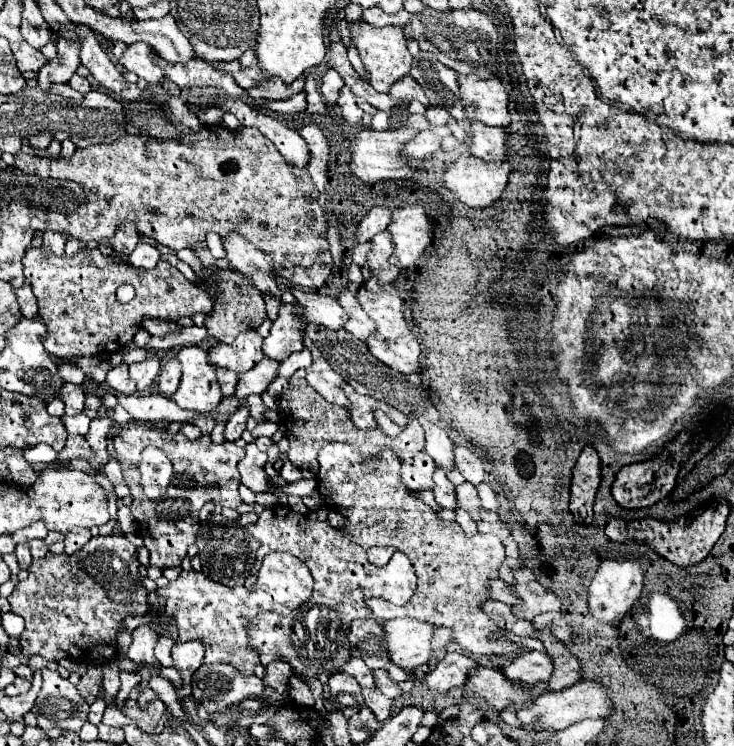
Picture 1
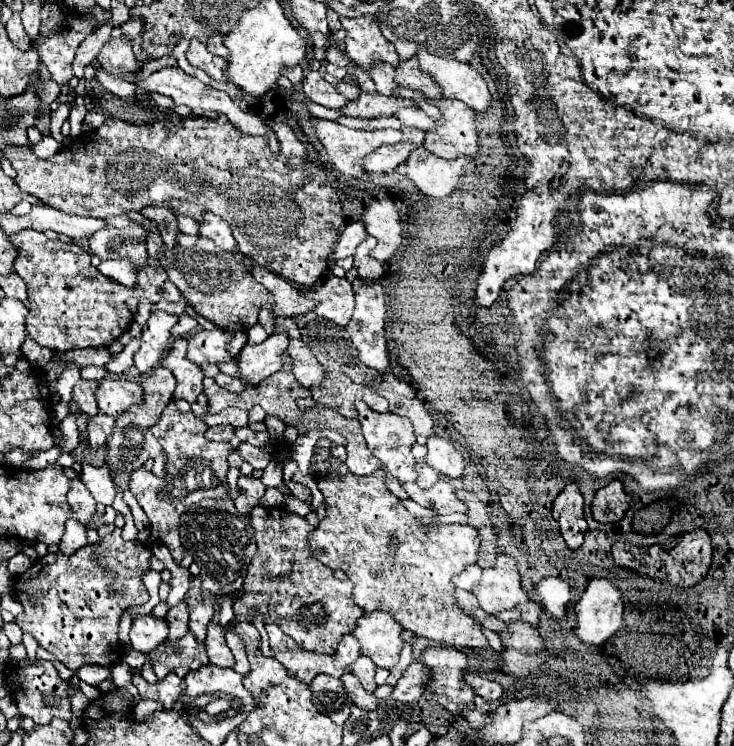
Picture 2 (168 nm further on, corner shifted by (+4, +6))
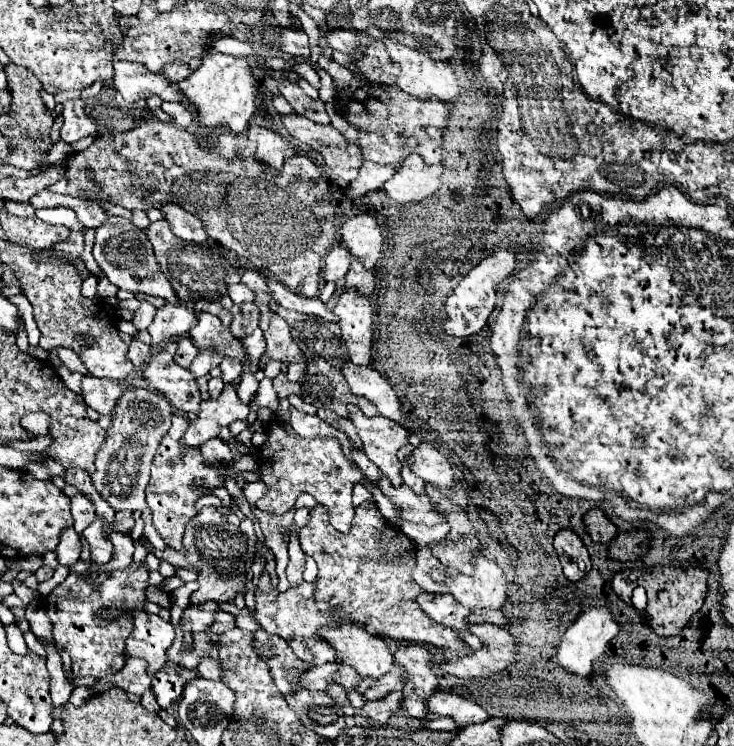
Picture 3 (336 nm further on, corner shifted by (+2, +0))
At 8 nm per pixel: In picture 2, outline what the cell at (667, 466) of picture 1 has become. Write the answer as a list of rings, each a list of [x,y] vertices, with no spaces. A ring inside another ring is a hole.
[[[611,479],[607,487],[601,487],[593,499],[593,517],[599,523],[619,521],[633,505],[633,497],[625,491],[621,479]]]

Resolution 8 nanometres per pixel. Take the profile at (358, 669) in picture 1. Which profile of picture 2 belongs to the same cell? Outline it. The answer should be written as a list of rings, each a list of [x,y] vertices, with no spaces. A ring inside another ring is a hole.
[[[265,625],[271,641],[271,649],[275,653],[275,659],[281,661],[291,675],[301,679],[303,683],[311,683],[311,679],[319,673],[327,673],[331,677],[341,677],[345,673],[351,673],[351,667],[343,667],[339,671],[335,667],[335,659],[331,655],[321,655],[321,653],[311,653],[293,643],[291,637],[287,637],[277,625]]]

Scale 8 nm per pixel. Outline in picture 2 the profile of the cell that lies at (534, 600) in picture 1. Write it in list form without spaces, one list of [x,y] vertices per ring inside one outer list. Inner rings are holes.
[[[497,555],[495,567],[483,569],[483,577],[473,593],[489,615],[511,611],[513,607],[529,601],[521,587],[521,575],[517,571],[515,559],[507,555]]]

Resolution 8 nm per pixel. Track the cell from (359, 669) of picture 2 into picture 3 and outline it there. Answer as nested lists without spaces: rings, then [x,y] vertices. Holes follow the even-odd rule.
[[[341,665],[339,673],[335,677],[335,683],[339,683],[345,691],[355,689],[359,681],[361,681],[361,677],[357,677],[357,671],[353,671],[353,667],[347,667],[347,665]]]

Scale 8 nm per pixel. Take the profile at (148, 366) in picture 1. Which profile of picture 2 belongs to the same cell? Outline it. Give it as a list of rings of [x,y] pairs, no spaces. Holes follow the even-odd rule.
[[[153,311],[147,325],[143,327],[141,335],[141,347],[133,355],[133,365],[141,371],[147,373],[155,365],[159,365],[167,343],[169,343],[169,329],[177,323],[177,315],[167,315],[163,311]]]

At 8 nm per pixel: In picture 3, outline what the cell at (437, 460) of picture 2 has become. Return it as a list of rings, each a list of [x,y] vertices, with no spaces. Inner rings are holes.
[[[421,443],[417,449],[411,451],[407,459],[409,469],[421,477],[423,481],[435,487],[451,487],[453,485],[453,467],[451,463],[429,443]]]

